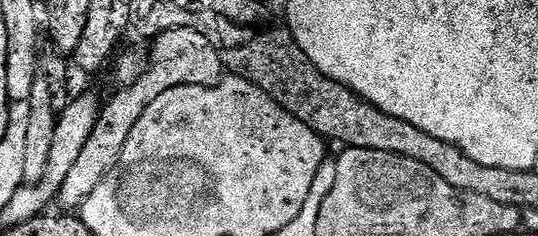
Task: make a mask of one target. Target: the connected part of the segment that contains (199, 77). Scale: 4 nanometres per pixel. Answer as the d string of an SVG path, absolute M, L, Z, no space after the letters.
M181 27L171 31L163 31L153 40L154 48L150 51L150 64L145 64L141 75L134 83L123 86L122 92L103 106L98 113L98 126L94 128L92 137L88 137L88 145L80 152L76 165L68 173L64 185L56 200L62 209L81 208L88 197L92 197L92 189L100 185L100 181L116 165L120 153L124 149L124 141L128 141L128 133L132 133L132 125L140 121L140 113L160 97L160 93L168 93L177 87L215 87L223 78L224 68L218 50L196 29Z

